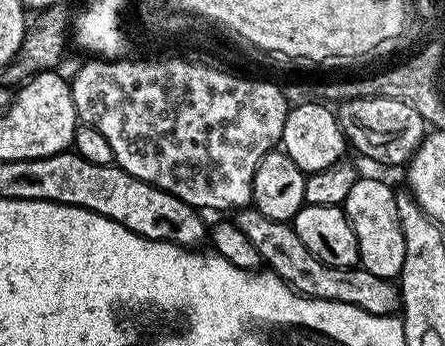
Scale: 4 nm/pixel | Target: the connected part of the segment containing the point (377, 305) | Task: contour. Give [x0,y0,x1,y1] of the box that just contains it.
[236,208,402,316]

